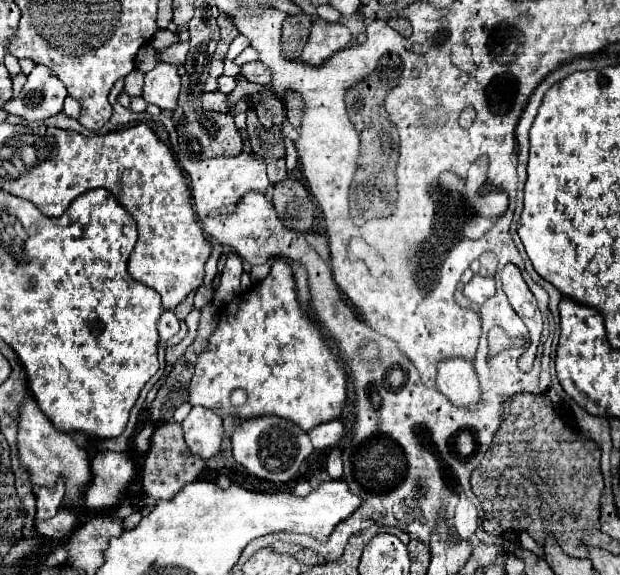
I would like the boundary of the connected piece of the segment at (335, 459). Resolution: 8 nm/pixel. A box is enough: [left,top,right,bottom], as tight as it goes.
[327,449,343,479]

